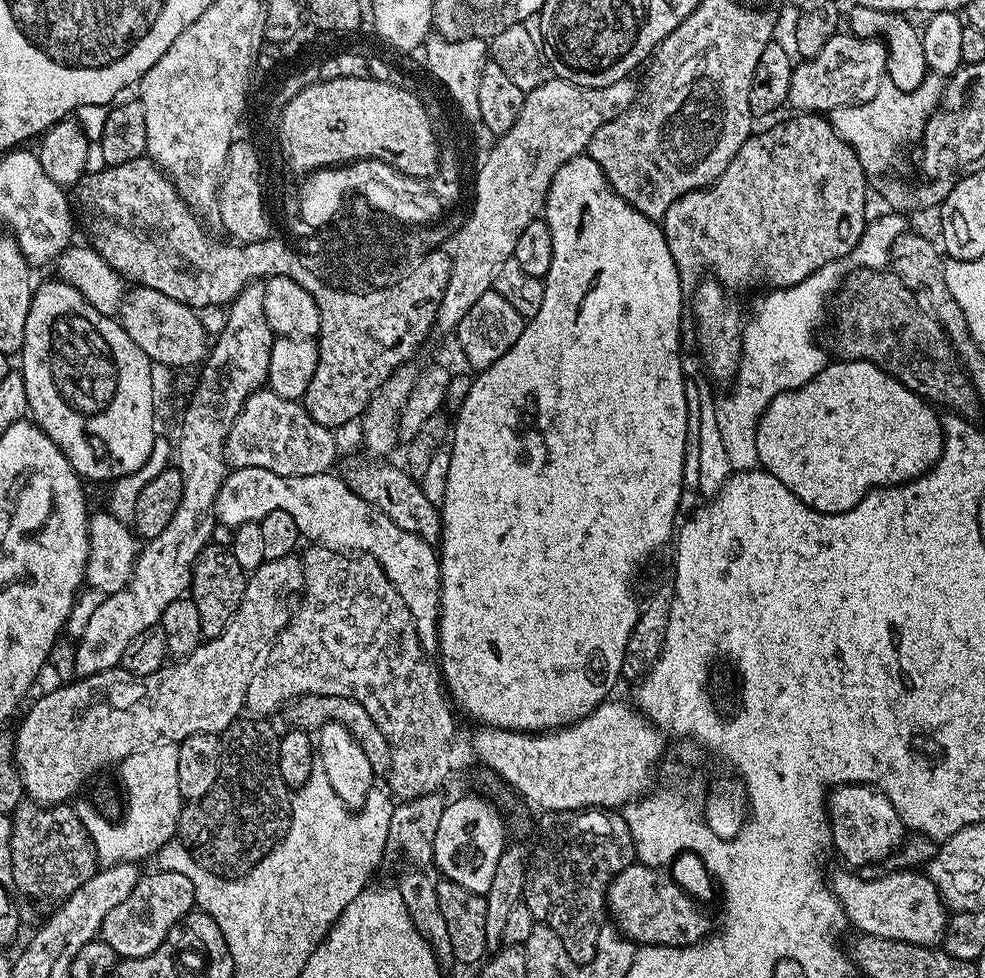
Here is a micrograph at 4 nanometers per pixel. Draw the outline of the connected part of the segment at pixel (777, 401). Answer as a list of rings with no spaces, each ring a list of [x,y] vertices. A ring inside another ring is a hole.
[[[843,358],[825,363],[824,368],[817,374],[809,384],[803,384],[789,392],[780,392],[766,406],[766,410],[760,415],[758,430],[756,431],[756,445],[758,446],[758,464],[763,471],[768,472],[786,490],[790,490],[805,504],[819,512],[849,512],[858,502],[874,488],[891,488],[894,484],[904,484],[907,480],[914,480],[929,472],[937,462],[941,460],[940,455],[944,449],[944,425],[941,417],[936,417],[936,412],[931,408],[929,401],[921,396],[919,392],[910,389],[898,378],[886,374],[878,366],[874,366],[868,360],[846,360]]]

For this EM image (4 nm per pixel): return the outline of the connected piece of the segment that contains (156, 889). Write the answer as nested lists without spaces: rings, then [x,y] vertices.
[[[152,870],[149,876],[148,873],[141,875],[134,890],[130,890],[130,898],[118,902],[118,906],[106,914],[100,927],[100,936],[114,949],[117,957],[129,960],[142,958],[158,950],[166,934],[170,934],[176,923],[195,908],[194,886],[186,874]]]

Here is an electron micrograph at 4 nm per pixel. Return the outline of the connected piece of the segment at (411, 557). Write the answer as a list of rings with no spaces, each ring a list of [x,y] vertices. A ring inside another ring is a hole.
[[[232,468],[225,476],[216,495],[215,519],[219,523],[221,520],[226,526],[225,529],[231,530],[239,524],[245,524],[251,520],[258,522],[266,518],[270,510],[286,510],[286,514],[294,518],[294,523],[305,541],[312,540],[308,542],[316,546],[333,548],[336,552],[367,554],[374,557],[382,566],[386,578],[390,578],[390,582],[398,590],[398,594],[402,594],[402,602],[406,602],[406,608],[414,618],[414,626],[421,646],[425,652],[435,653],[440,638],[440,557],[437,549],[422,538],[418,538],[418,534],[412,534],[410,530],[402,530],[398,522],[391,520],[384,511],[369,500],[361,498],[339,475],[332,475],[331,471],[326,471],[309,476],[283,476],[274,474],[274,470]]]

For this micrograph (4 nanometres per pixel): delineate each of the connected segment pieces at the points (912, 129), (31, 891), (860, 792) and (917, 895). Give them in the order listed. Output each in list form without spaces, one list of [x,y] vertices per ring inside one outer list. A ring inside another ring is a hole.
[[[933,72],[928,73],[918,88],[912,91],[902,91],[886,78],[871,99],[862,104],[835,108],[828,114],[835,132],[858,154],[862,170],[869,178],[871,191],[882,196],[888,204],[895,202],[896,194],[893,176],[885,173],[893,166],[900,150],[919,143],[927,117],[940,102],[943,85],[943,77]]]
[[[21,803],[10,816],[10,854],[12,884],[32,900],[52,900],[55,896],[66,898],[98,870],[92,837],[76,817],[76,808],[72,806]]]
[[[841,784],[833,787],[826,801],[832,825],[831,847],[845,860],[845,865],[859,870],[867,864],[888,860],[899,853],[906,829],[898,810],[882,793],[867,784]]]
[[[844,870],[848,872],[836,872],[832,876],[832,884],[830,880],[830,891],[836,895],[840,900],[840,905],[844,907],[844,912],[848,915],[849,925],[854,929],[857,928],[857,933],[863,934],[865,936],[877,936],[878,938],[888,938],[888,939],[897,939],[898,942],[908,942],[916,944],[925,944],[925,945],[935,945],[937,941],[943,937],[944,934],[944,925],[947,924],[949,913],[946,911],[945,905],[942,903],[940,898],[940,891],[934,886],[934,882],[929,879],[929,877],[920,870],[890,870],[886,873],[885,876],[879,876],[876,880],[864,880],[860,875],[852,870]]]

